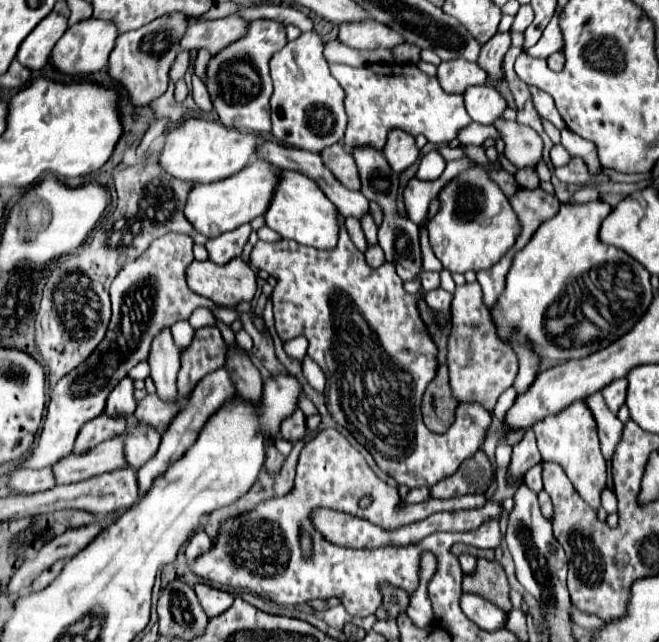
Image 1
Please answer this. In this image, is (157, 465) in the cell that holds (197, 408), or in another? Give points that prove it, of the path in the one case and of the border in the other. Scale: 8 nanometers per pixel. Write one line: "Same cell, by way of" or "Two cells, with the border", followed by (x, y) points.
Same cell, by way of (172, 434)

